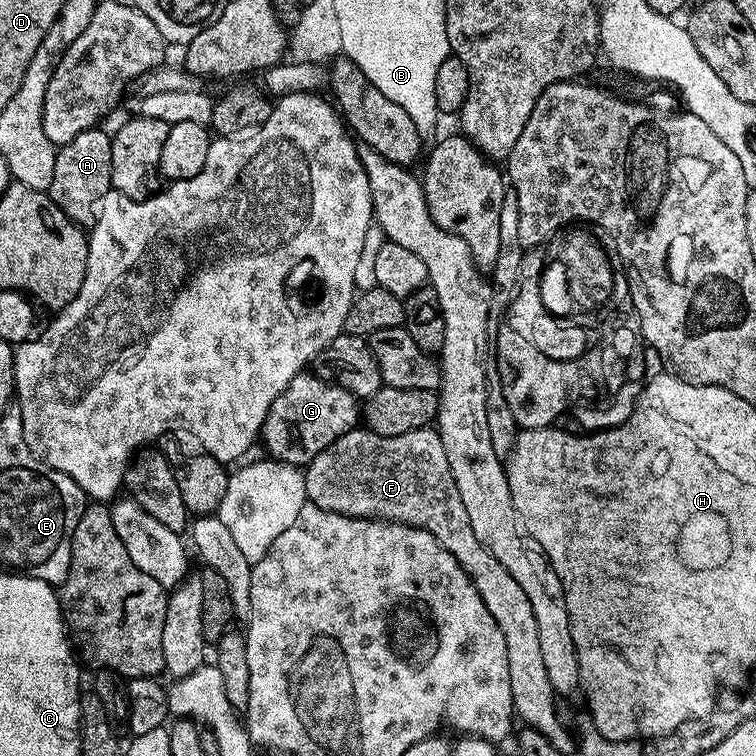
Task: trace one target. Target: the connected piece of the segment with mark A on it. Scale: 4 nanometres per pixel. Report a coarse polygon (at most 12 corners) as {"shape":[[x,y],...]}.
{"shape":[[112,138],[59,145],[48,195],[77,226],[112,188]]}

